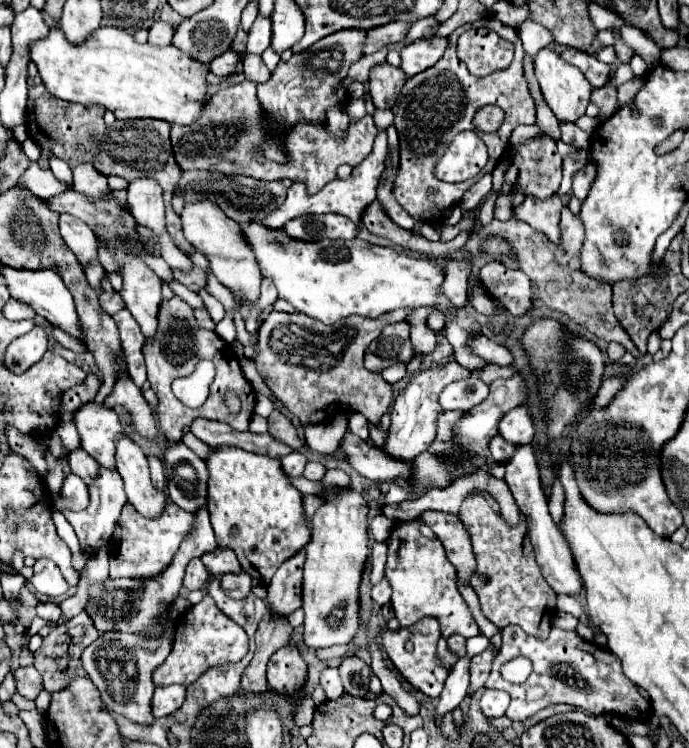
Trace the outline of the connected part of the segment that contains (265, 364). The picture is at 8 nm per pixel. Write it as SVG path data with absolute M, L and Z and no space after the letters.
M398 308L378 318L348 316L344 322L332 326L300 312L270 312L262 328L258 328L258 336L254 336L258 374L304 426L316 426L350 412L360 412L372 424L378 424L390 408L392 386L382 380L382 374L368 372L362 358L368 344L380 336L384 326L402 322L412 312L412 308Z

